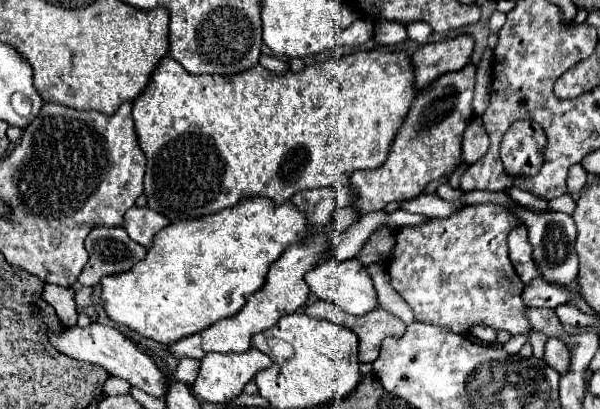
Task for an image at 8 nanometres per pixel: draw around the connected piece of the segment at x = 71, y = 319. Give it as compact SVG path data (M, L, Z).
M47 283L41 297L45 297L45 301L49 305L55 307L57 317L61 323L65 325L77 325L77 309L75 309L75 291L69 287L57 287Z

